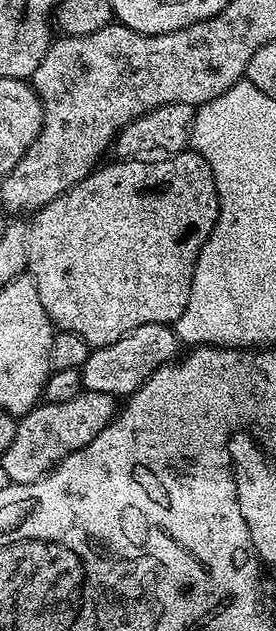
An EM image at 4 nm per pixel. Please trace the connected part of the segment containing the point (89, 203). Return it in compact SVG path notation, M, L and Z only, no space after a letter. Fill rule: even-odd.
M193 150L175 152L169 158L154 158L151 164L142 158L118 158L115 164L103 163L95 167L89 176L83 178L79 184L72 186L64 194L60 194L52 202L33 213L28 227L28 262L26 267L28 274L36 282L36 290L40 290L40 302L44 302L44 310L48 318L54 324L55 329L80 334L84 342L90 344L91 349L103 348L136 330L140 326L149 324L173 325L174 321L184 314L188 306L188 294L192 290L192 278L194 267L198 261L200 250L204 242L212 234L212 230L218 221L218 195L216 194L216 182L212 178L212 170L204 158Z

